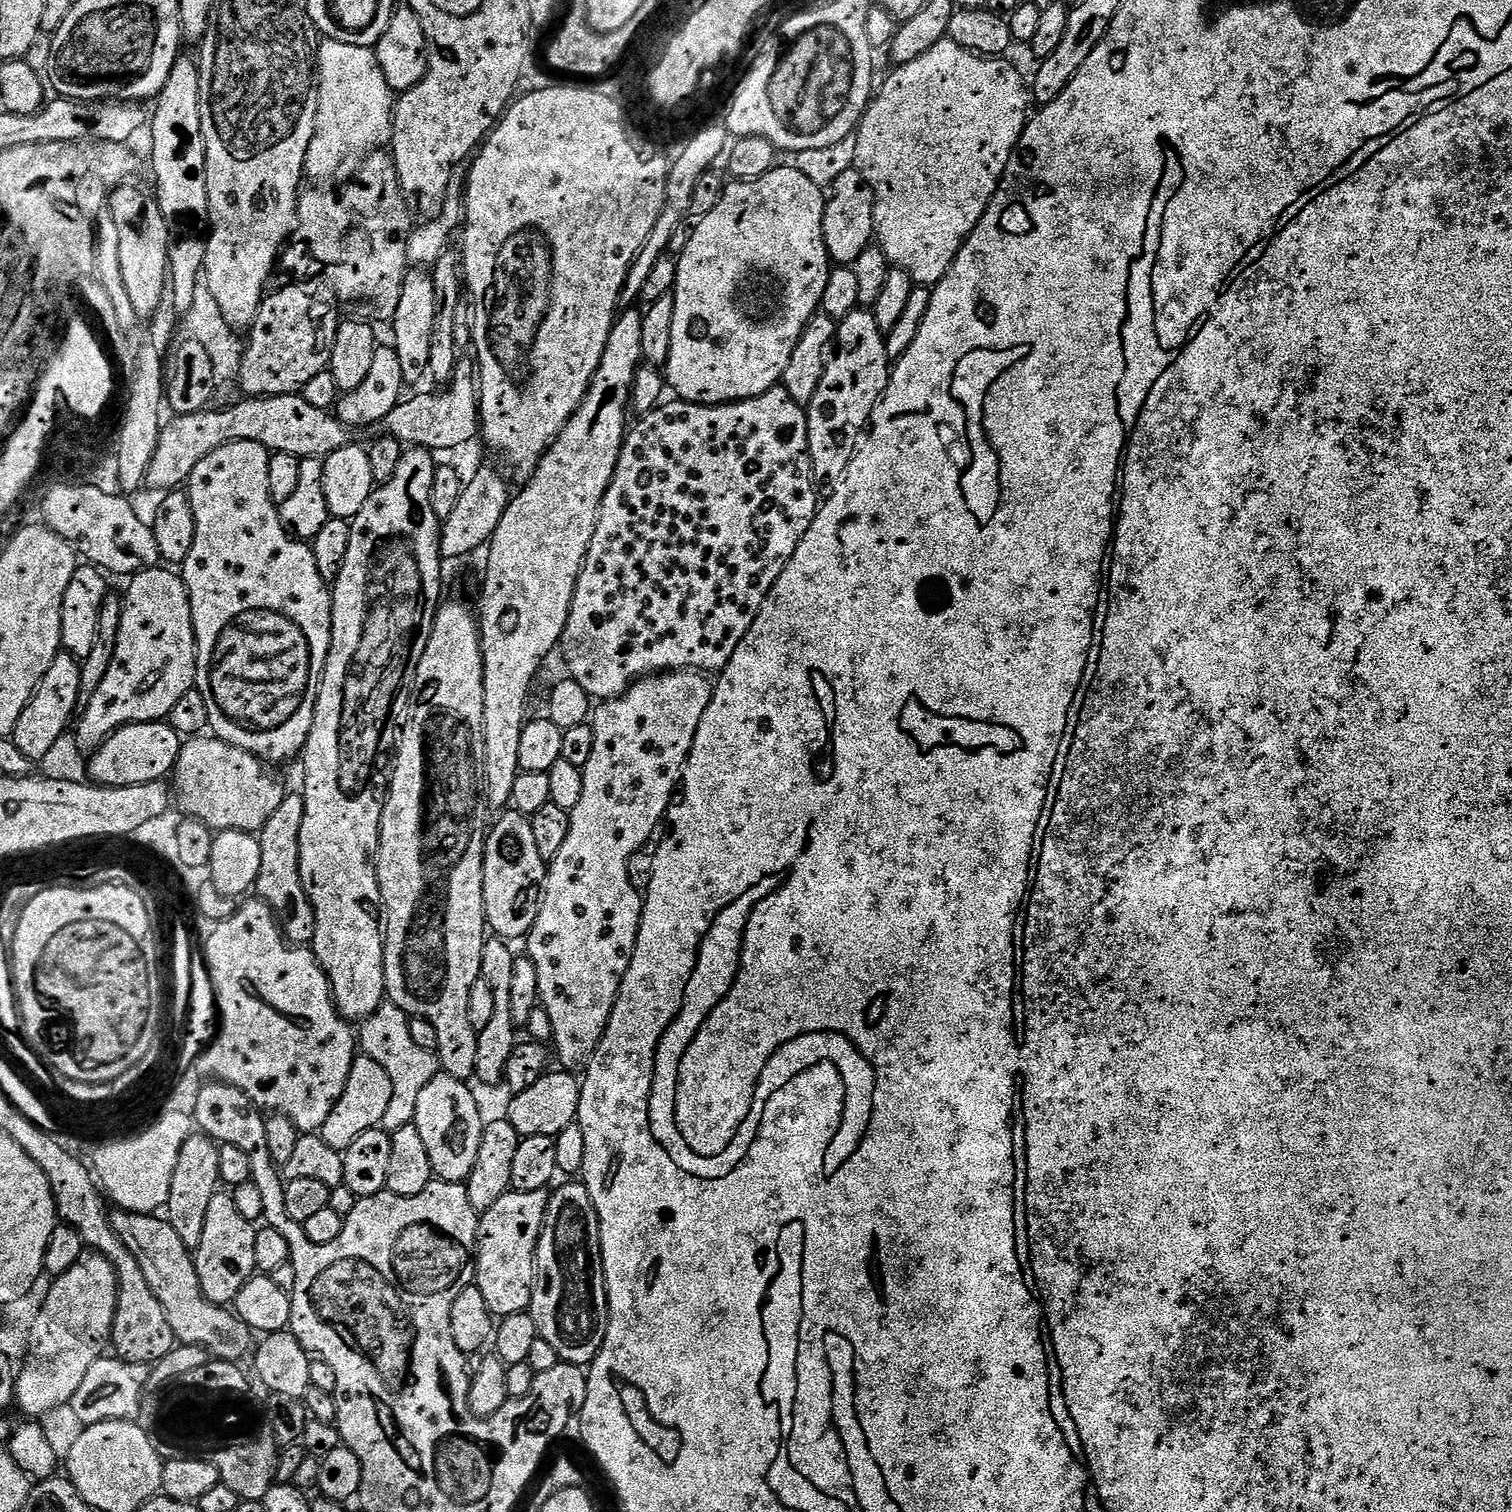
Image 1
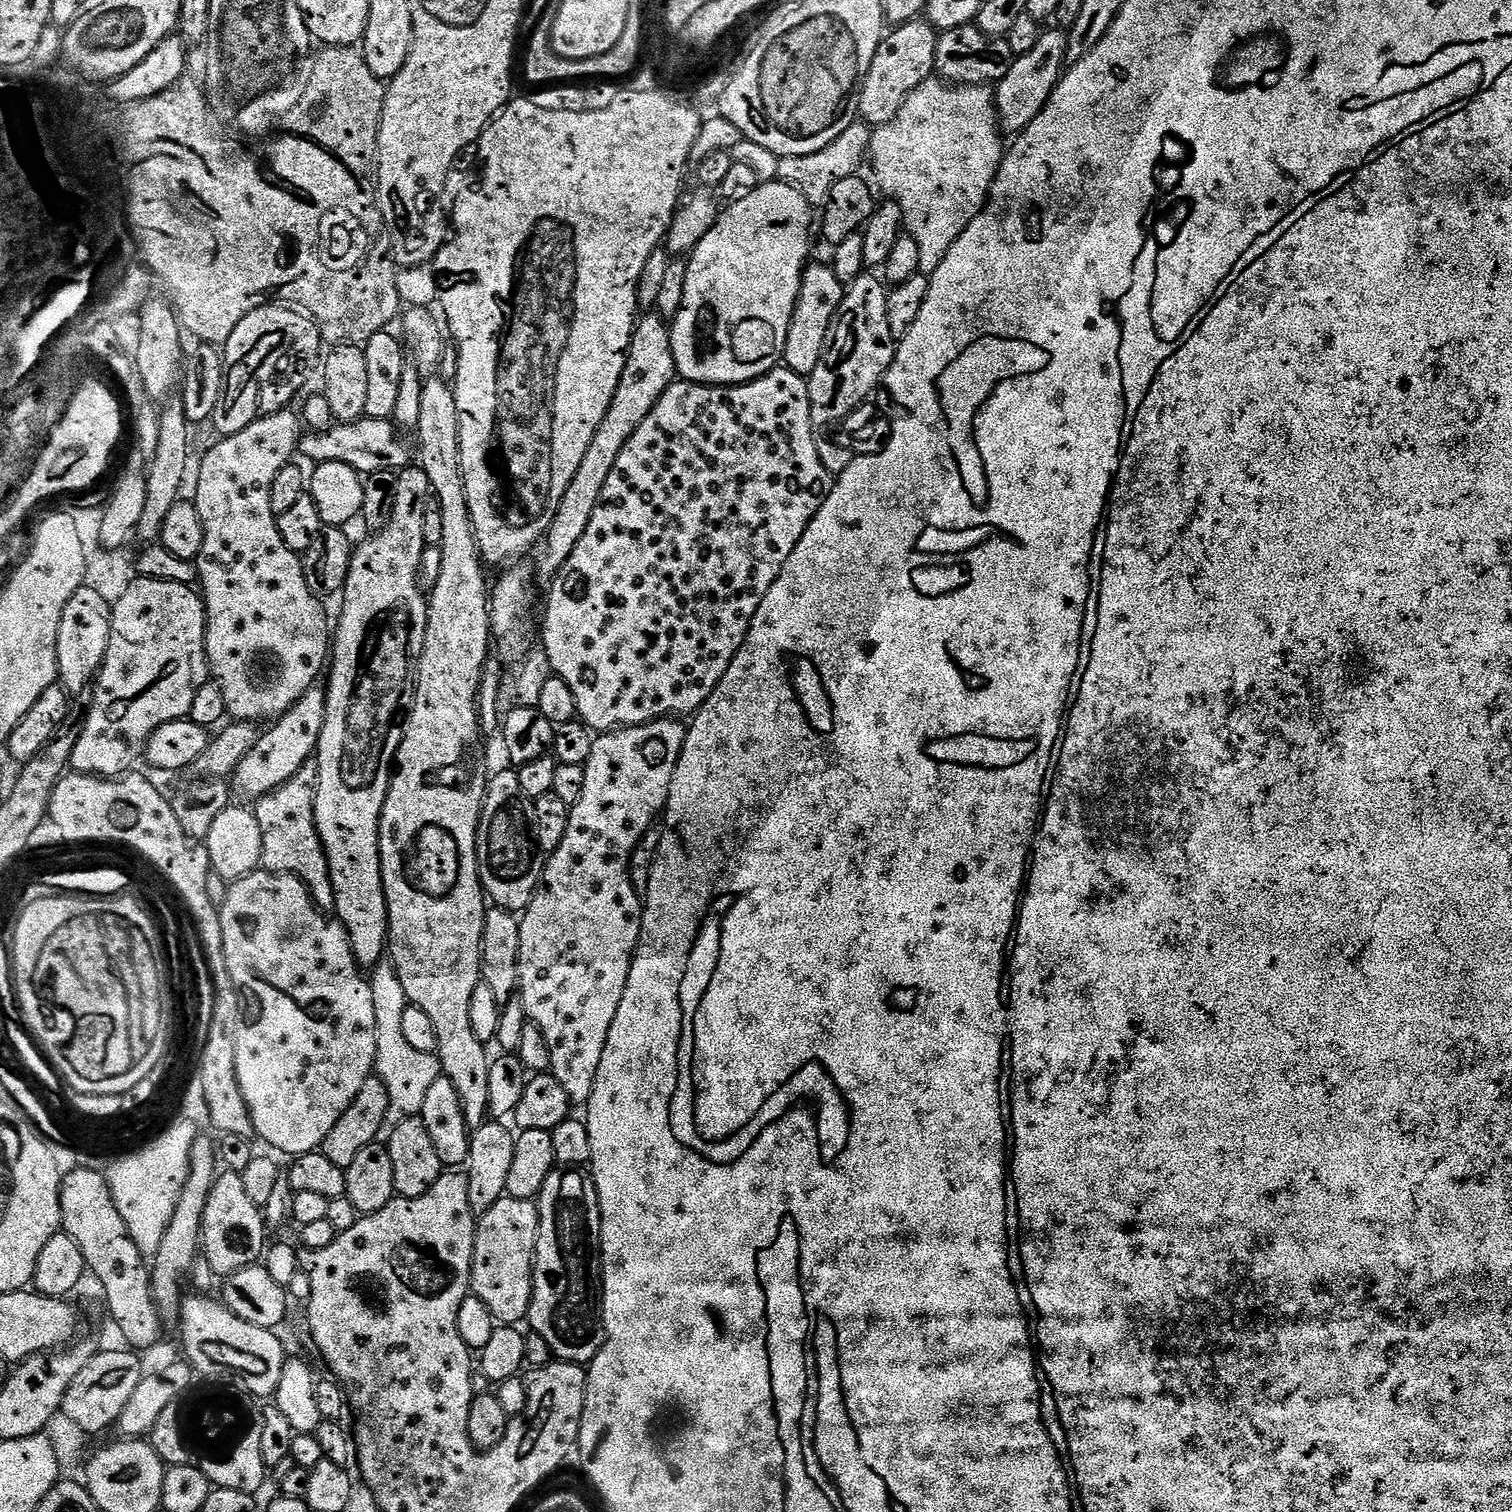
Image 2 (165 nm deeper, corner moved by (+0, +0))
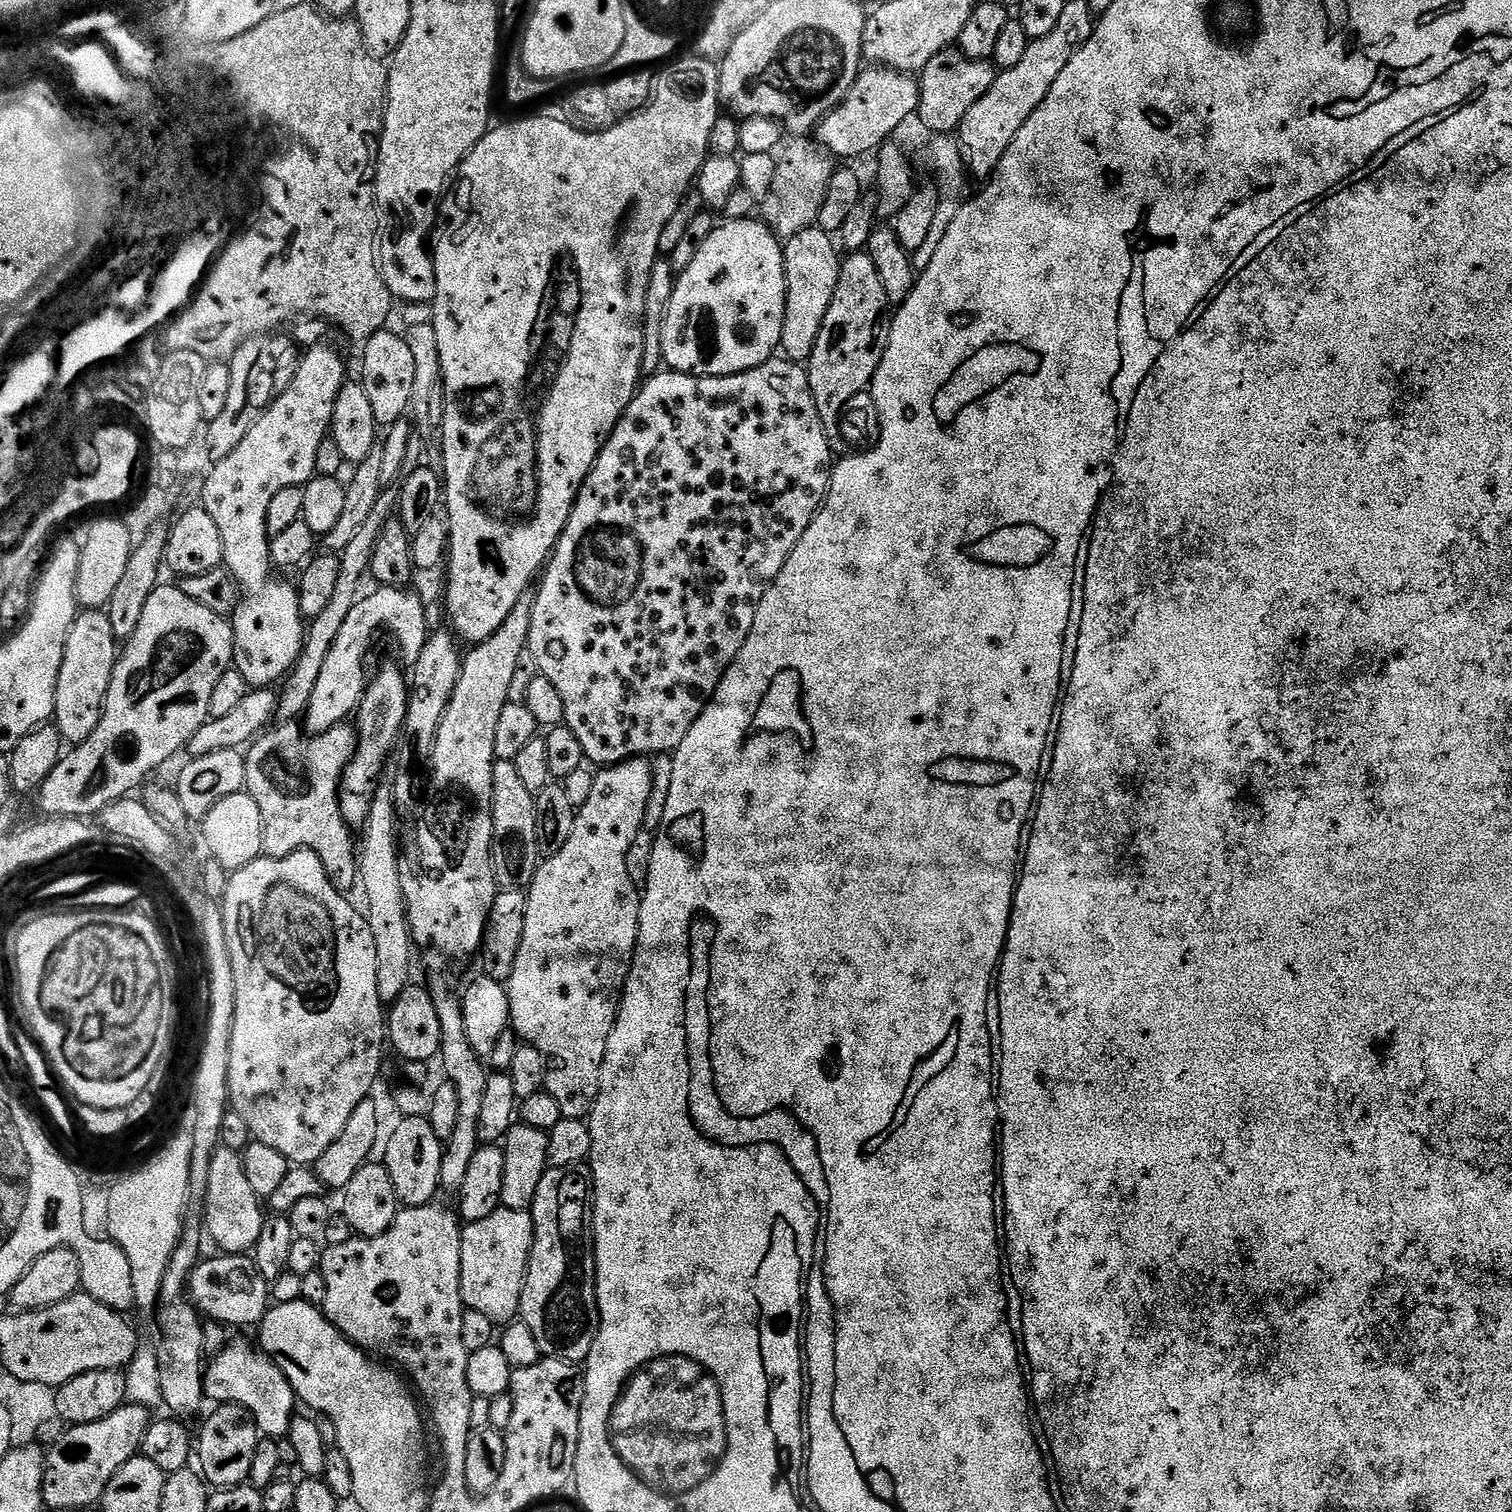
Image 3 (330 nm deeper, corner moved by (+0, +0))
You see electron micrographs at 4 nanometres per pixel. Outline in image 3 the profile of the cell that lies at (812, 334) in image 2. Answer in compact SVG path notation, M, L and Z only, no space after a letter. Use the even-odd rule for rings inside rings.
M818 226L802 230L802 234L794 234L794 238L783 245L786 314L782 322L780 348L783 355L793 362L806 362L814 354L826 310L830 310L830 302L838 286L842 256L841 253L836 253L836 248L838 249L837 241Z

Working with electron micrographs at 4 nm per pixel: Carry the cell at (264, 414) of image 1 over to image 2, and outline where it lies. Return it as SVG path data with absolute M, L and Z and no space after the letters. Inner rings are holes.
M361 418L351 424L333 423L324 432L309 431L301 435L298 452L301 457L304 455L312 460L313 465L346 462L346 466L361 474L403 470L413 463L414 452L408 449L407 442L400 436L404 437L392 420Z

